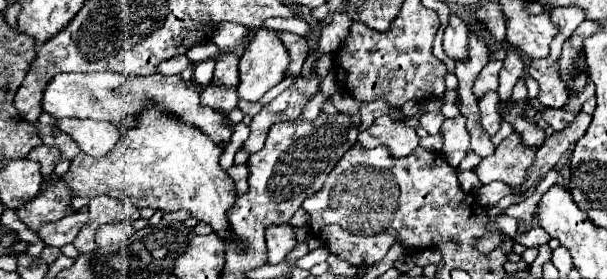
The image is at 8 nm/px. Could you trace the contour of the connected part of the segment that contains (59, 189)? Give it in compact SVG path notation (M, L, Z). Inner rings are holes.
M58 180L58 182L50 182L42 194L38 194L34 200L24 204L16 212L30 230L38 232L40 224L60 220L76 210L70 208L70 192L64 180Z

